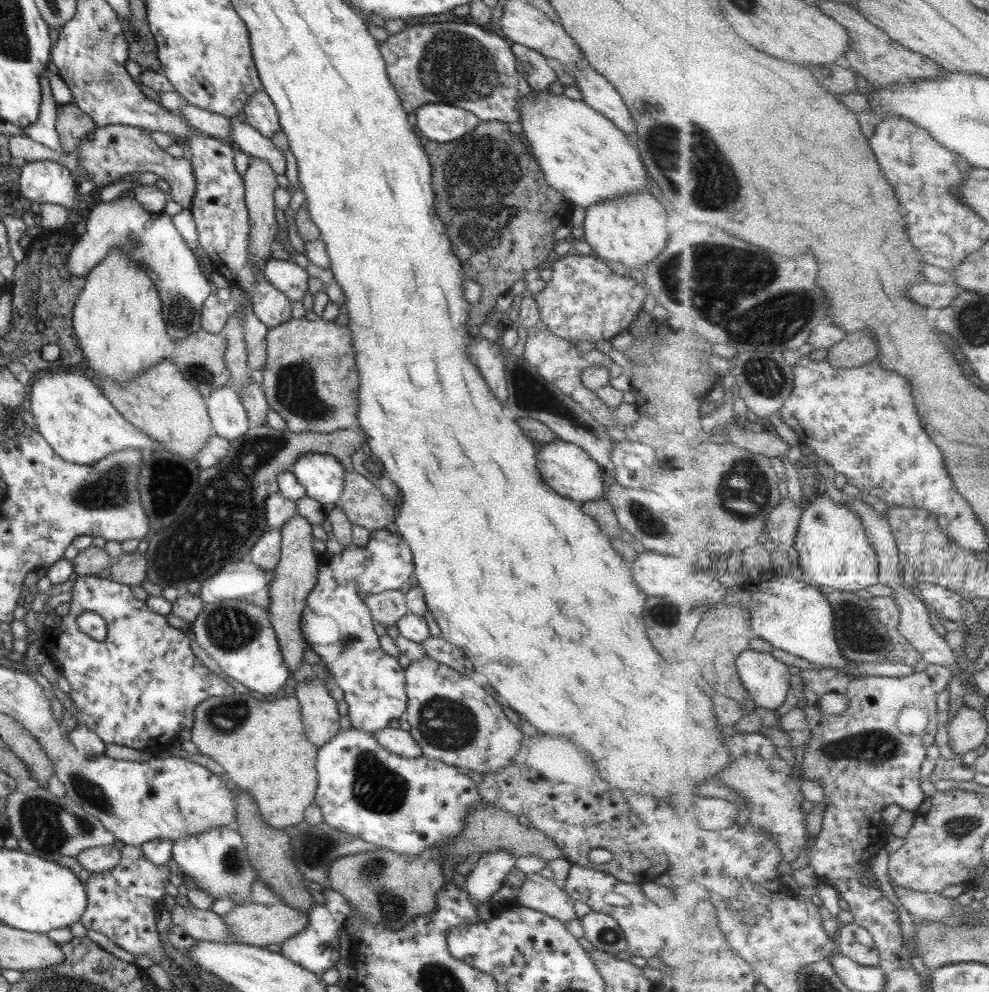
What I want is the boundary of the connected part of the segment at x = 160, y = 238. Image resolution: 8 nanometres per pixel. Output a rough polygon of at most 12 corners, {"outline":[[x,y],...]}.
{"outline":[[127,194],[99,203],[65,268],[114,248],[152,280],[173,342],[200,329],[215,287],[171,216]]}

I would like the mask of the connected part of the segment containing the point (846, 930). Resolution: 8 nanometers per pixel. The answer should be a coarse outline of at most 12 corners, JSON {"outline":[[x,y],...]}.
{"outline":[[857,923],[840,925],[838,951],[863,966],[882,956],[872,932]]}

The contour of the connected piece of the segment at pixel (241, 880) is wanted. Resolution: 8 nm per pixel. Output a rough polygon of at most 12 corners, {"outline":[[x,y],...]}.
{"outline":[[215,827],[172,843],[182,876],[214,899],[257,879],[241,835]]}

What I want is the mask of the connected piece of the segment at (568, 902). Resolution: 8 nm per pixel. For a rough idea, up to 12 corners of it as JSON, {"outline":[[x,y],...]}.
{"outline":[[525,875],[515,899],[562,923],[577,918],[555,881]]}

